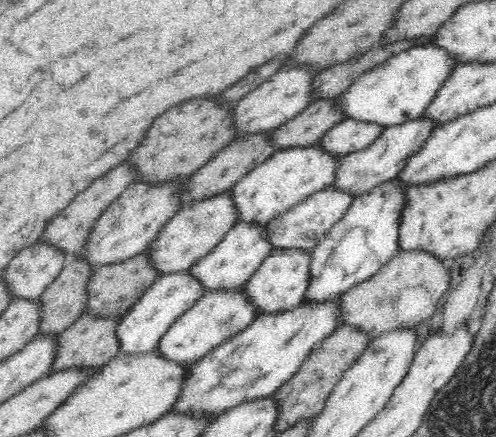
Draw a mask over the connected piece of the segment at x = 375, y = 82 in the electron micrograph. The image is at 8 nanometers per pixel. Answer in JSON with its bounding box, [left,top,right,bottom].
[334,45,455,129]

